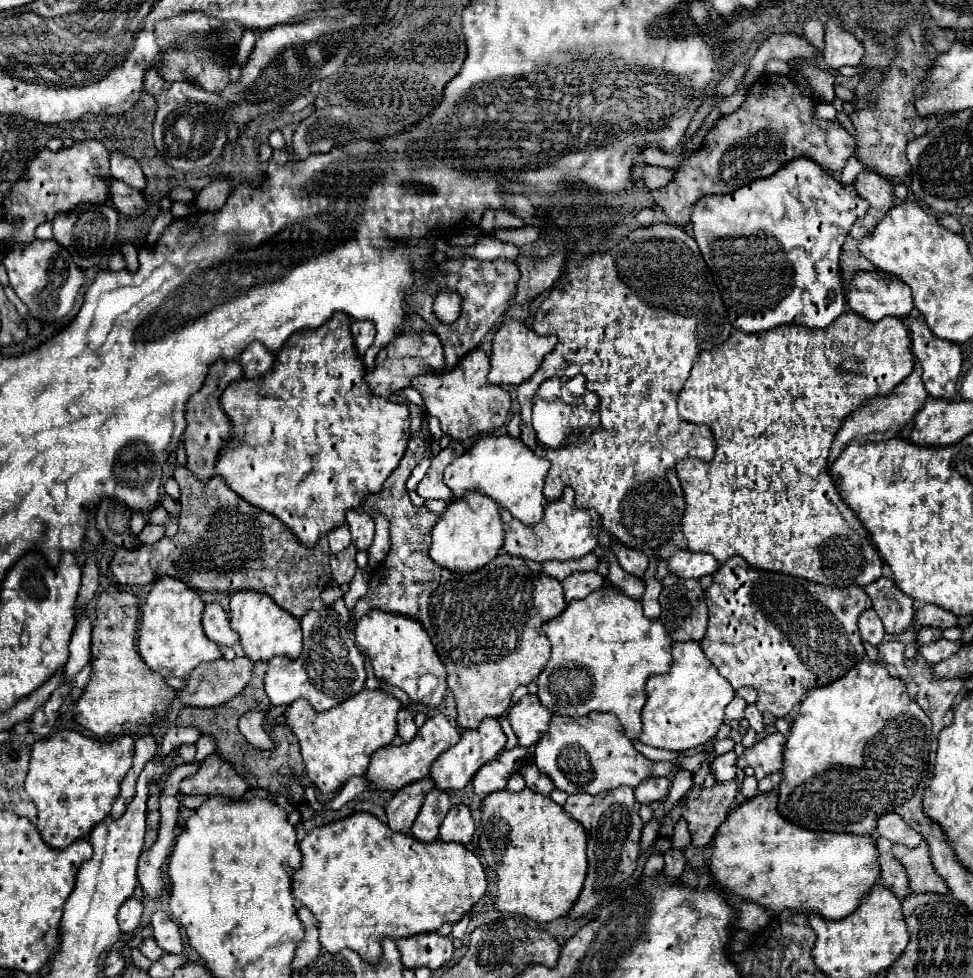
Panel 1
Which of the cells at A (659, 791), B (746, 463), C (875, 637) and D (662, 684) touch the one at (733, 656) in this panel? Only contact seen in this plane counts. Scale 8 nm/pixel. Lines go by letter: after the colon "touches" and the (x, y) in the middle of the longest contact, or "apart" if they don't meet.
A: apart
B: touches (789, 574)
C: touches (857, 623)
D: touches (716, 667)

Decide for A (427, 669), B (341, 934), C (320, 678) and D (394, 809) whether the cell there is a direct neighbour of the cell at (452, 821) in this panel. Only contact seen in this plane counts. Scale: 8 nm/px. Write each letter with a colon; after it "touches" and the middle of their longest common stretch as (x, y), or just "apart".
A: apart
B: touches (452, 841)
C: apart
D: apart

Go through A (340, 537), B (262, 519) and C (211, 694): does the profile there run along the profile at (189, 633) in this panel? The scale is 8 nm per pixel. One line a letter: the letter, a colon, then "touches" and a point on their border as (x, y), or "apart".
A: apart
B: touches (179, 579)
C: touches (202, 663)

